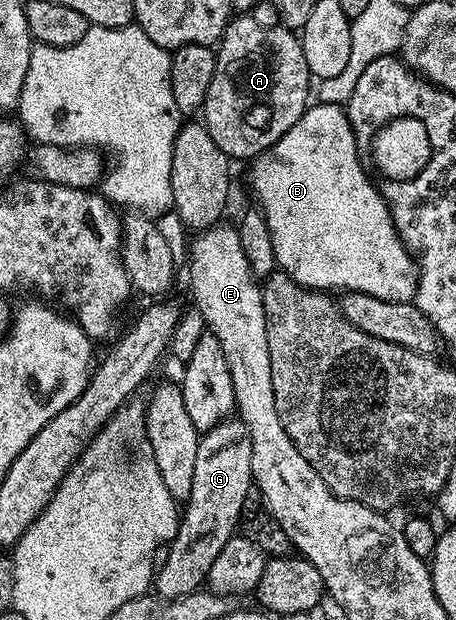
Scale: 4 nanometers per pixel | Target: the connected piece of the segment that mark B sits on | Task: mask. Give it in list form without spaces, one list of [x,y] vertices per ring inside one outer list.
[[[316,102],[305,108],[302,118],[290,126],[288,135],[274,142],[263,156],[255,157],[254,162],[255,203],[272,231],[279,271],[313,290],[340,288],[344,292],[370,294],[391,304],[406,304],[415,297],[416,261],[396,233],[382,194],[378,194],[360,165],[354,130],[348,121],[347,111],[341,105]]]

